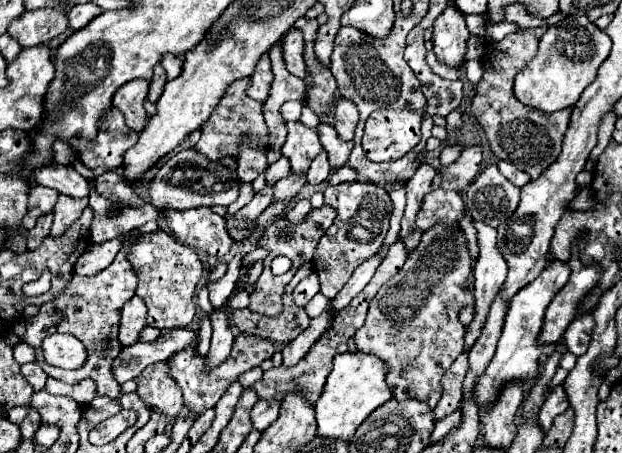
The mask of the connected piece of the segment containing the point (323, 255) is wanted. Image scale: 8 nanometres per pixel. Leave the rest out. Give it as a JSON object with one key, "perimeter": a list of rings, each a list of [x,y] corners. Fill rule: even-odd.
{"perimeter":[[[345,182],[339,186],[327,186],[325,204],[337,210],[337,218],[319,240],[313,256],[313,266],[321,280],[321,294],[331,300],[347,284],[353,270],[375,256],[375,252],[381,248],[389,230],[393,204],[381,186],[369,182]]]}

